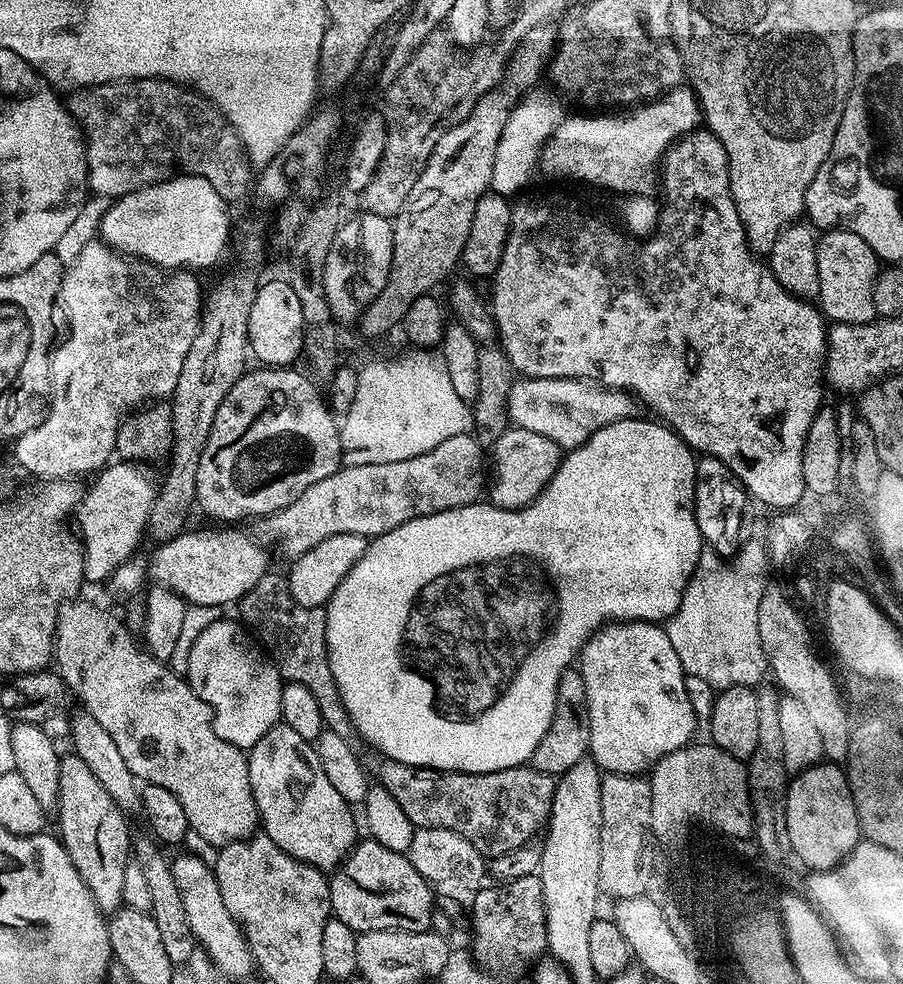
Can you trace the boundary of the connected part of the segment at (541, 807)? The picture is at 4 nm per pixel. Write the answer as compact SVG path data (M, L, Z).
M387 758L379 761L376 776L379 787L385 788L402 806L402 814L413 829L430 827L450 830L461 835L485 858L506 854L529 843L536 831L543 829L552 813L552 799L556 793L556 780L551 775L531 766L507 768L497 772L445 772L439 768L415 768L413 764L402 764Z

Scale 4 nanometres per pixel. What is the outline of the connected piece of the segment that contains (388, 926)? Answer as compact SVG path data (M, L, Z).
M364 838L348 853L328 881L332 916L357 934L370 930L426 932L433 927L434 891L402 852L386 850L377 840Z

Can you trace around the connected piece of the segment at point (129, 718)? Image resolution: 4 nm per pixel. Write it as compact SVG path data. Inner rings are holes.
M75 600L65 603L63 608L60 609L60 617L56 619L54 668L60 679L63 680L67 691L73 697L76 695L84 703L81 704L83 711L90 713L94 718L94 722L98 722L98 726L102 726L102 730L106 730L106 734L110 734L110 738L114 738L114 746L118 746L126 766L130 766L130 770L135 774L137 781L144 784L162 786L166 790L170 790L170 794L174 794L174 798L178 798L178 802L182 802L182 810L186 810L189 829L195 835L197 832L206 843L216 844L215 846L223 846L235 840L247 840L258 828L256 803L254 802L252 787L250 786L250 770L248 769L247 755L230 742L218 738L218 734L212 725L213 715L210 706L206 706L206 702L202 702L202 698L198 698L198 694L188 685L187 679L183 675L173 672L167 663L156 660L147 651L141 650L138 644L137 647L135 642L132 641L131 634L124 629L124 624L118 617L111 616L106 609L99 608L96 604L82 601Z

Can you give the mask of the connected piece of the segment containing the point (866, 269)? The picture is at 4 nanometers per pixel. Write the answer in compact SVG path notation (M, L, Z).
M844 228L825 231L817 239L818 286L820 295L818 307L829 321L837 324L867 324L876 316L872 287L878 271L878 257L858 238L858 234Z

